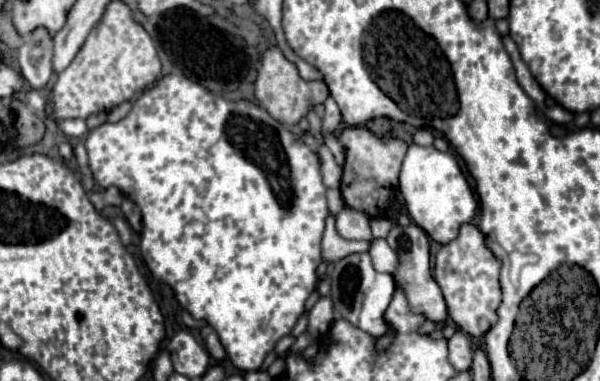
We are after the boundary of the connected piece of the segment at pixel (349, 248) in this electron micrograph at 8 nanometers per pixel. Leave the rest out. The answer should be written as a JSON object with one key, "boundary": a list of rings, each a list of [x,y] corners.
{"boundary":[[[329,215],[327,217],[327,225],[325,225],[325,233],[323,233],[323,241],[321,241],[321,249],[323,249],[323,261],[325,263],[335,263],[351,253],[363,253],[369,249],[369,241],[349,241],[339,237],[339,233],[335,231],[335,217]]]}

